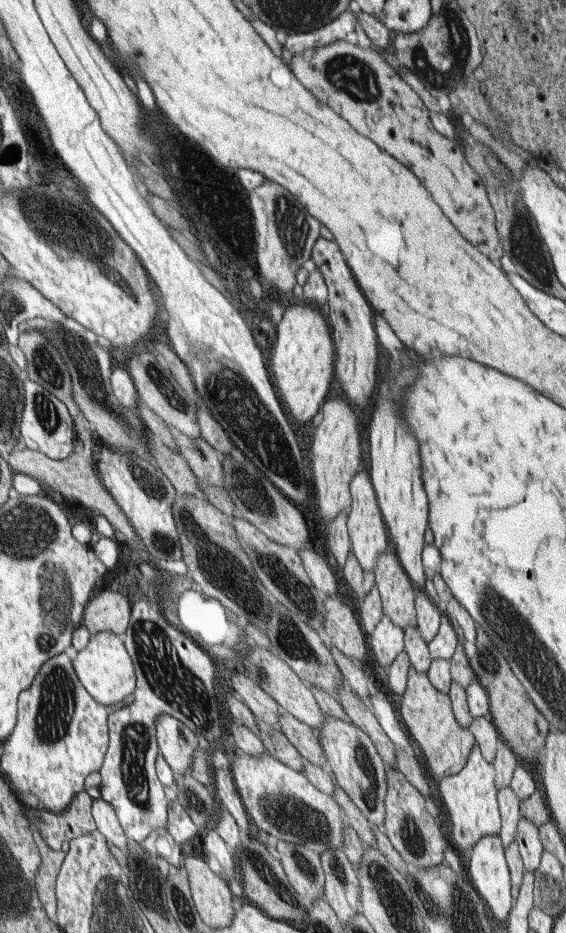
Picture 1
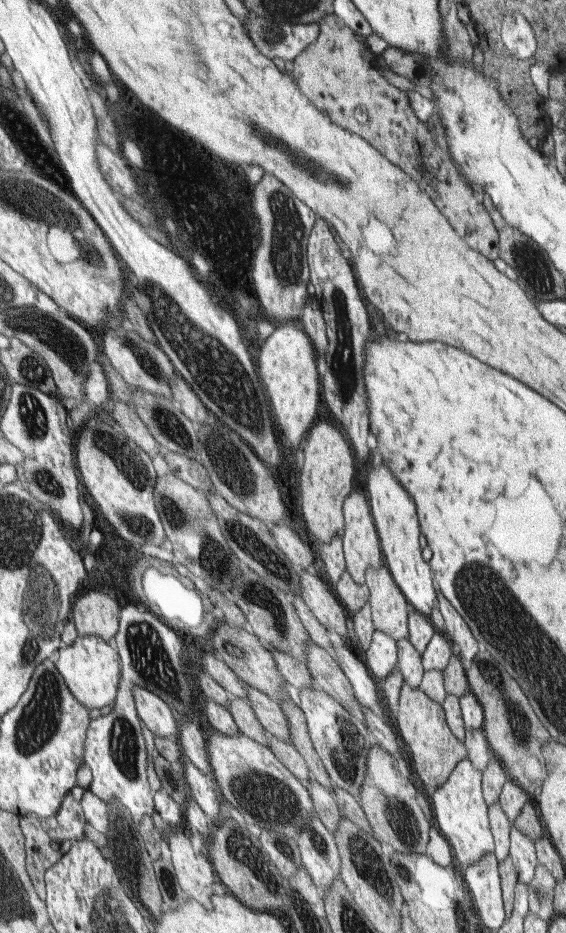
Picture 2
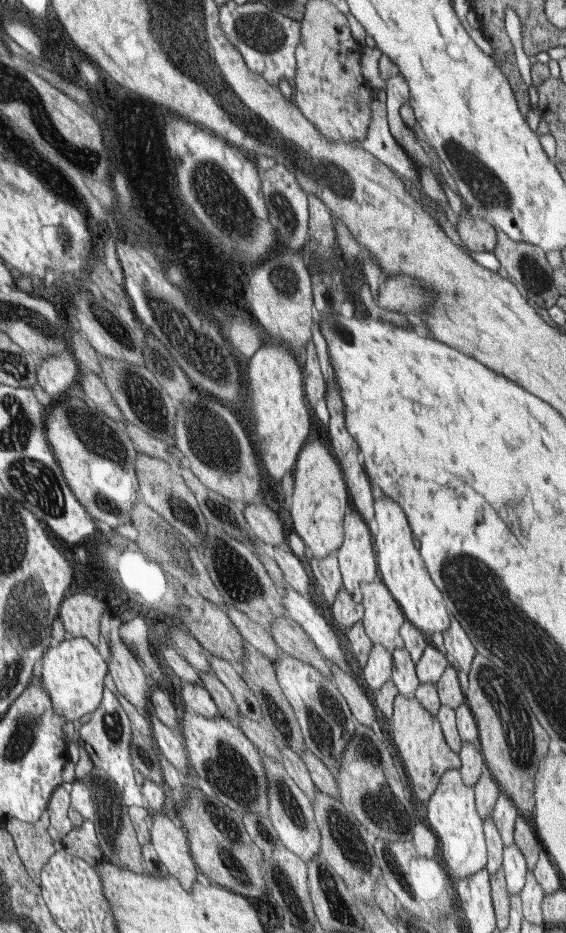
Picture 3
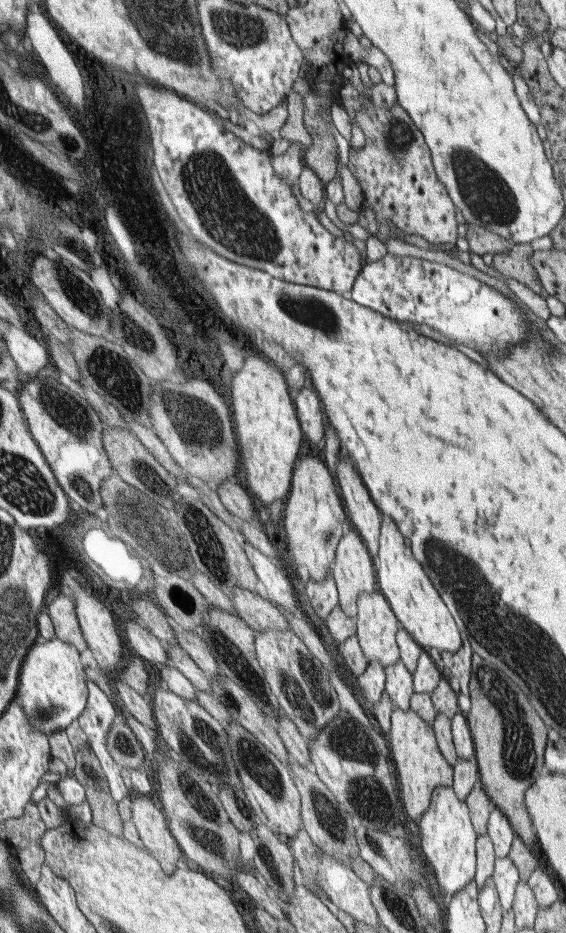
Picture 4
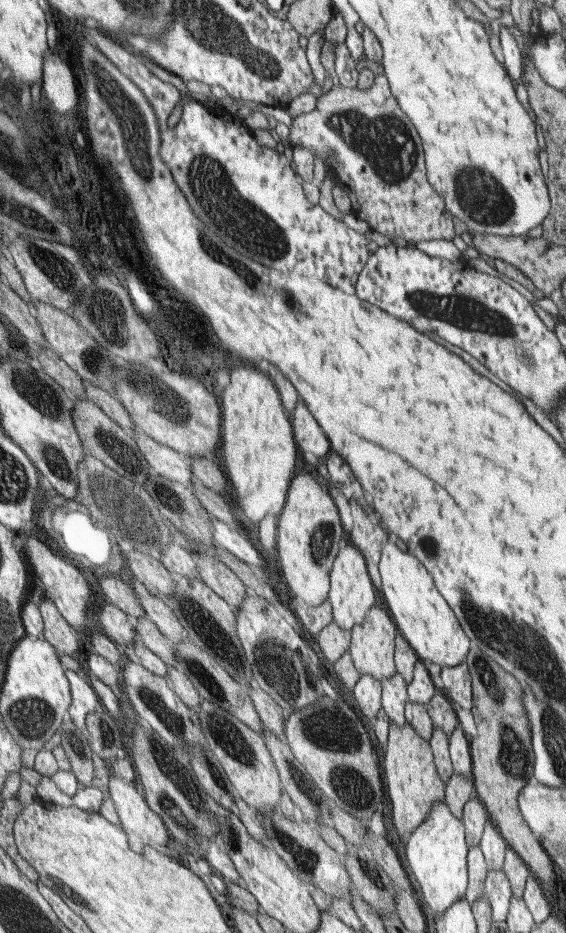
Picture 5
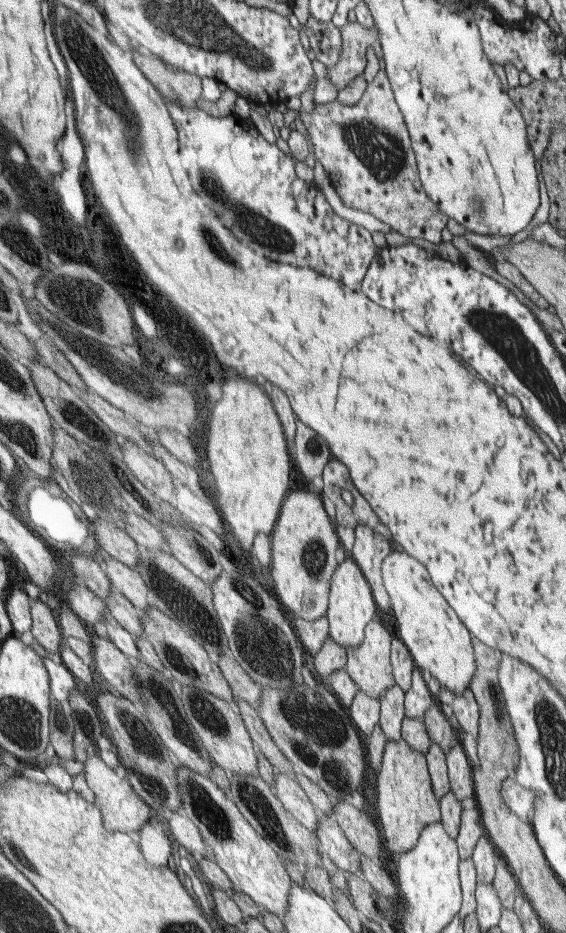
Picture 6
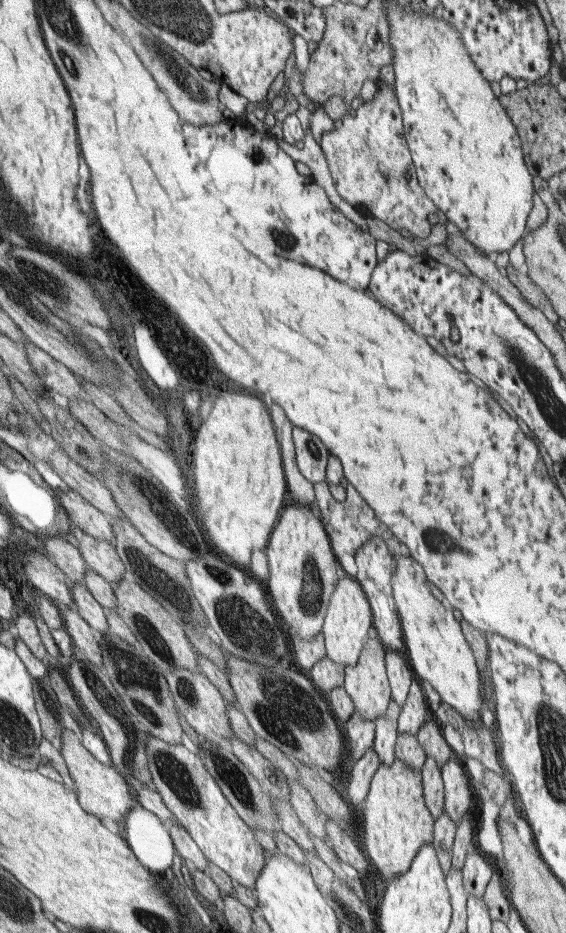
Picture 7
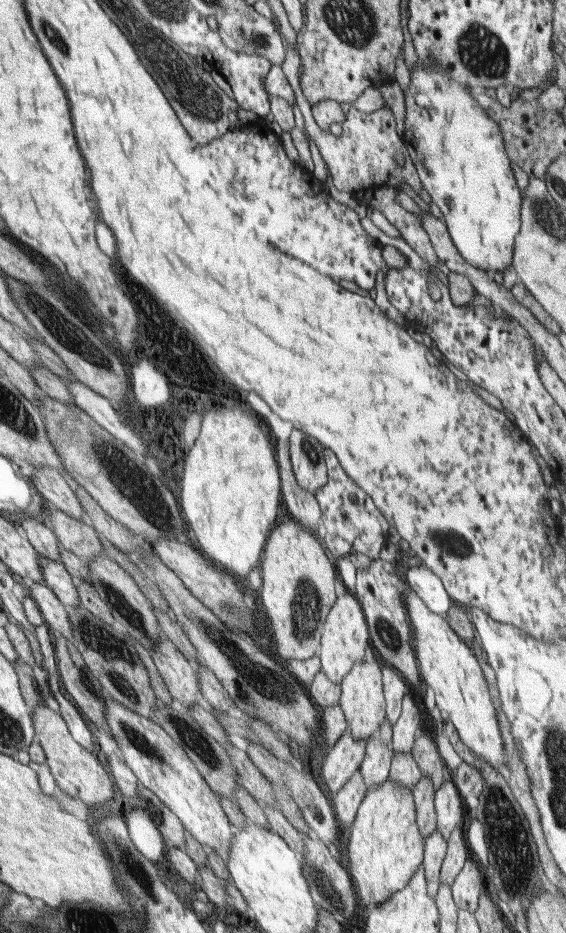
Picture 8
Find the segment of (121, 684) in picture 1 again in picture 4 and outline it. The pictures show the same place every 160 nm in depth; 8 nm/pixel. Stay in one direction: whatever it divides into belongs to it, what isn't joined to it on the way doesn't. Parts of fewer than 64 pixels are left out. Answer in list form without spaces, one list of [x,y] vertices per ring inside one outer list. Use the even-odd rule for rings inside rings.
[[[54,638],[36,641],[26,653],[15,700],[28,717],[28,722],[38,730],[50,734],[70,726],[86,708],[88,700],[87,675],[80,661],[80,652]]]

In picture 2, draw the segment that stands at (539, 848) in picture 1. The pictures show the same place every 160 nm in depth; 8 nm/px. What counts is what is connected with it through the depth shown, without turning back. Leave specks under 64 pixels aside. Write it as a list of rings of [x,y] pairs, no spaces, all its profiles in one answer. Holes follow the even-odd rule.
[[[516,826],[511,827],[509,855],[514,861],[518,882],[528,885],[539,865],[537,850],[535,842]]]

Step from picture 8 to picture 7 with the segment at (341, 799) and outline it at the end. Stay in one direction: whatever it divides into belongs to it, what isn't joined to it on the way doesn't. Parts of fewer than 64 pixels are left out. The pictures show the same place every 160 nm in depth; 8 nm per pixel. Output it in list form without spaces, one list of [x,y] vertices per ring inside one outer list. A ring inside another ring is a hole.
[[[370,747],[351,770],[345,773],[343,785],[345,786],[344,798],[350,802],[350,806],[355,808],[365,801],[370,791],[372,776],[378,770],[381,763],[375,748]]]

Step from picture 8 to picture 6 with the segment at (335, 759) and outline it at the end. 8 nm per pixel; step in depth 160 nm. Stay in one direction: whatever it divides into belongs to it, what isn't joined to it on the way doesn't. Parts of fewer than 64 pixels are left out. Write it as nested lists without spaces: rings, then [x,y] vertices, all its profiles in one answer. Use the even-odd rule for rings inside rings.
[[[357,689],[355,693],[356,696],[347,708],[348,713],[359,732],[369,737],[376,724],[379,724],[381,702],[360,689]]]

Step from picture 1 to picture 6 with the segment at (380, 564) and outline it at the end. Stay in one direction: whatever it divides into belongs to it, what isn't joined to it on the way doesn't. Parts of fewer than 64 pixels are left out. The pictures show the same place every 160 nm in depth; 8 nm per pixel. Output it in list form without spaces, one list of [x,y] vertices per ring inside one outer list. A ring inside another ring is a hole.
[[[380,618],[372,619],[365,629],[364,641],[356,648],[347,648],[345,669],[358,689],[372,698],[395,684],[391,665],[392,634]]]

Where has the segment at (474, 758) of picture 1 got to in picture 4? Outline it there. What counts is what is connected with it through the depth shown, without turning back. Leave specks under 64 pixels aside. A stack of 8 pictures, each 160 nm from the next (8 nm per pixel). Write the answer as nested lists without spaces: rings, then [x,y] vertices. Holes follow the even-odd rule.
[[[452,787],[434,789],[429,807],[420,818],[420,852],[430,864],[446,897],[462,890],[475,878],[478,835],[469,815],[468,805],[461,801]]]

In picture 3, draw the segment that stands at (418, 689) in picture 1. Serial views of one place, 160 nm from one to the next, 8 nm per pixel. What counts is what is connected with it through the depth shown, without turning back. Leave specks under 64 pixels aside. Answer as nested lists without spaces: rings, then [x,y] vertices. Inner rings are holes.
[[[398,693],[393,704],[393,717],[390,722],[392,728],[392,740],[396,743],[394,749],[403,760],[403,766],[409,780],[409,789],[412,794],[423,804],[432,796],[432,793],[438,787],[442,775],[450,769],[459,769],[461,767],[461,758],[459,753],[454,752],[445,741],[443,730],[437,715],[433,715],[424,708],[416,697],[406,698]]]

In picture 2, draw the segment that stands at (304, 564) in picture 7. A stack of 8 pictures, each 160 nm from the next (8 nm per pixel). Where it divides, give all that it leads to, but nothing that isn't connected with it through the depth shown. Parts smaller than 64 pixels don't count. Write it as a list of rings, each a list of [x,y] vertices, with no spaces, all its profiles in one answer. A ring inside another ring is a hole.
[[[322,418],[310,428],[308,446],[303,451],[304,464],[300,471],[300,514],[310,538],[316,538],[316,542],[322,544],[328,544],[344,530],[343,504],[354,490],[352,478],[356,472],[353,448],[341,428],[334,426],[334,423],[334,420],[330,422],[330,419]]]

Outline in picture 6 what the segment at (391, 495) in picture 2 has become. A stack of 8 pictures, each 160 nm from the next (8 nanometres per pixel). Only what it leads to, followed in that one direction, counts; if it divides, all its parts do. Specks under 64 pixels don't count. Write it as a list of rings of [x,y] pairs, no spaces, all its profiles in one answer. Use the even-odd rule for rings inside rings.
[[[392,550],[382,562],[381,572],[394,614],[395,630],[411,652],[417,668],[437,678],[451,693],[463,693],[476,670],[472,635],[464,623],[434,586],[427,569],[405,551]]]

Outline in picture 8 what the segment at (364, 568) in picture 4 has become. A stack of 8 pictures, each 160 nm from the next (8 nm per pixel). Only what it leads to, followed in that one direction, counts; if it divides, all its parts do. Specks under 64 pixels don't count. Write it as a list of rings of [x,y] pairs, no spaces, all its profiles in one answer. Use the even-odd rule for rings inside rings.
[[[346,591],[336,602],[327,614],[321,633],[321,646],[318,655],[321,660],[321,670],[335,683],[341,680],[351,671],[351,668],[365,658],[370,647],[370,634],[366,617],[359,604],[358,599],[350,591]]]

